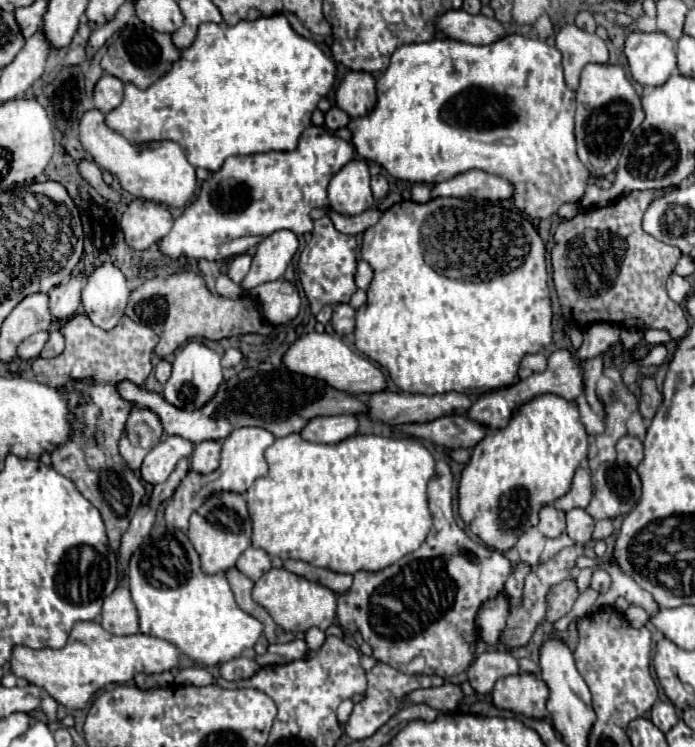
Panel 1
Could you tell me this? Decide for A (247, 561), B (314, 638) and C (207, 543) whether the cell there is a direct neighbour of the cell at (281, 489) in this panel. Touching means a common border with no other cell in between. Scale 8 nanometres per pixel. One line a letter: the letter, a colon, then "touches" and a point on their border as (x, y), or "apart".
A: touches (262, 549)
B: apart
C: touches (249, 517)

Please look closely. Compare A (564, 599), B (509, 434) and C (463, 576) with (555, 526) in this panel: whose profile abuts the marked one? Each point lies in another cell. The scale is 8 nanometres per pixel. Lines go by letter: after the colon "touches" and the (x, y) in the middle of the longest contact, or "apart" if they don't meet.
A: apart
B: touches (539, 512)
C: apart

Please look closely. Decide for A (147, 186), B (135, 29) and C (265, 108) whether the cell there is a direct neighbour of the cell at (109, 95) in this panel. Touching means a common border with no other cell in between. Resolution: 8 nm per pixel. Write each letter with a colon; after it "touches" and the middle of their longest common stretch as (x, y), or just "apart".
A: touches (98, 109)
B: touches (115, 77)
C: touches (120, 103)

